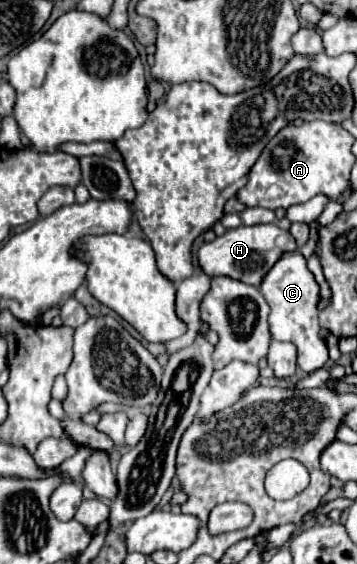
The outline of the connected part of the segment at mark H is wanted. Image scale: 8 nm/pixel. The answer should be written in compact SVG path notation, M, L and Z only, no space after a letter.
M270 223L270 225L228 229L222 237L216 237L212 243L204 243L198 249L198 261L202 271L210 277L226 275L226 277L234 277L238 281L258 287L262 279L266 277L266 273L274 267L274 263L288 251L296 251L294 237L288 231Z

